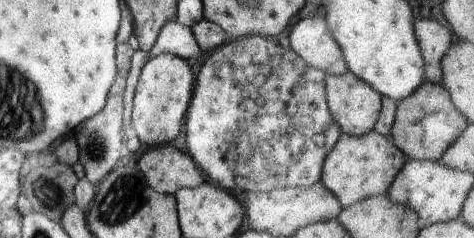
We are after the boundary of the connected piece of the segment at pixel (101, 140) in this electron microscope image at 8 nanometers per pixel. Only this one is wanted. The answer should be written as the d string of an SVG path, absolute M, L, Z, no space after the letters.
M121 43L117 45L117 74L115 83L109 91L107 97L107 105L103 109L103 113L99 113L91 117L87 122L83 123L81 133L76 138L80 159L79 163L83 165L85 170L85 177L91 184L98 186L105 175L112 171L117 165L124 161L127 150L125 147L125 139L122 127L122 114L124 111L122 98L126 87L126 78L130 68L132 67L131 57L133 56L133 49L129 43Z

